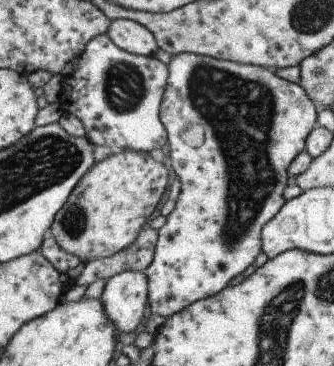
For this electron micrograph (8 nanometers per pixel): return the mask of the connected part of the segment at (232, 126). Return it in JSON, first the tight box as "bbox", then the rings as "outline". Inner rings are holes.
{"bbox":[143,52,318,319],"outline":[[[180,52],[180,54],[172,56],[167,64],[167,70],[166,92],[163,93],[162,104],[159,105],[159,119],[164,130],[168,133],[168,146],[170,146],[168,157],[170,158],[170,166],[178,177],[178,182],[180,182],[180,192],[175,199],[174,208],[165,216],[166,222],[157,230],[153,259],[143,270],[148,278],[149,314],[155,314],[166,319],[190,305],[191,302],[219,293],[228,286],[228,282],[234,276],[238,276],[254,262],[260,252],[260,230],[284,204],[282,190],[291,183],[287,176],[287,168],[292,159],[305,148],[307,134],[315,127],[318,112],[318,109],[308,100],[308,96],[304,94],[304,90],[300,88],[299,84],[279,78],[271,68],[265,69],[256,65],[238,64],[210,56]]]}

